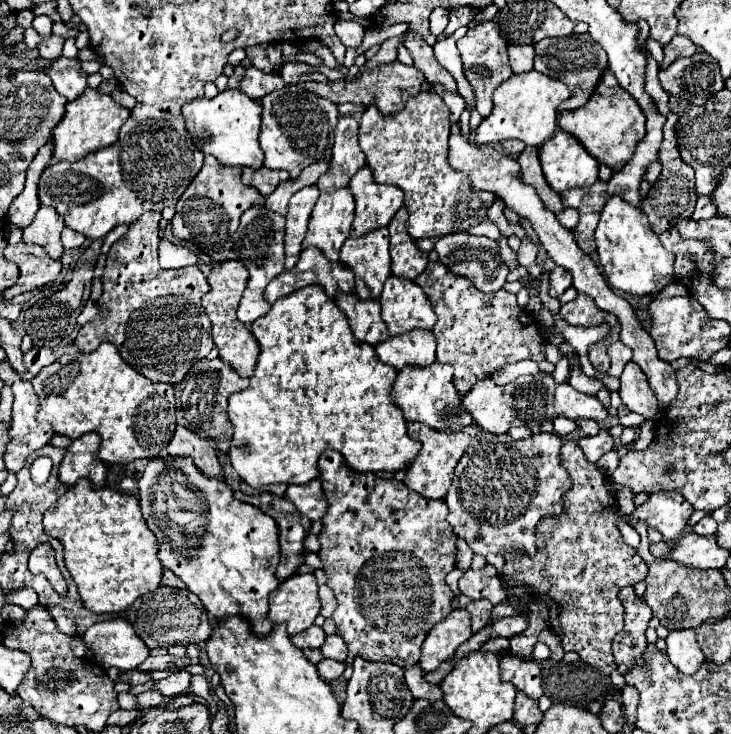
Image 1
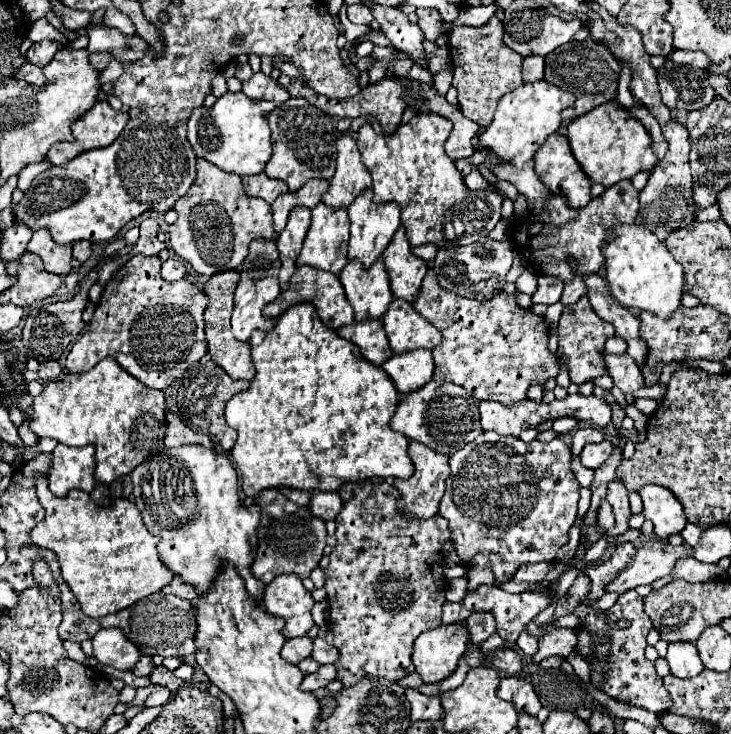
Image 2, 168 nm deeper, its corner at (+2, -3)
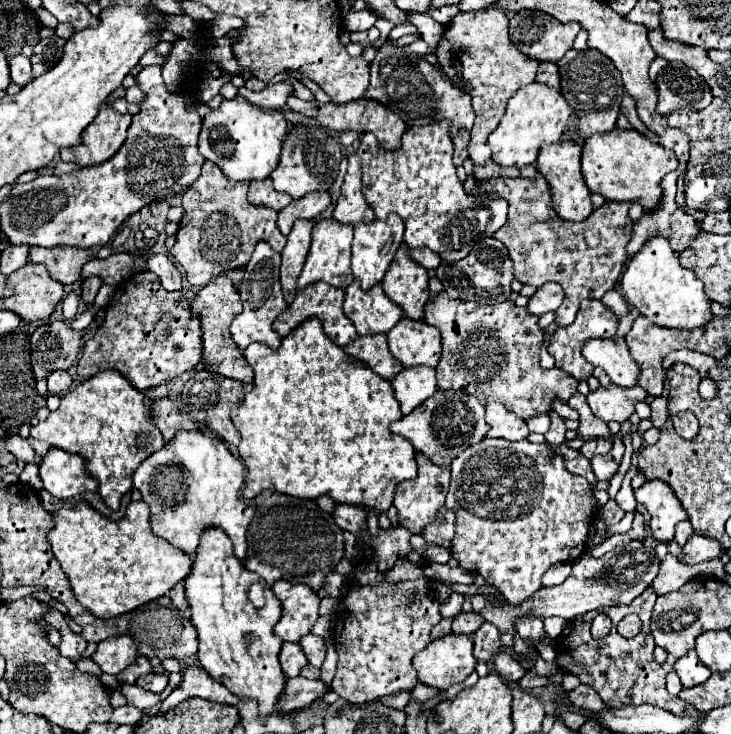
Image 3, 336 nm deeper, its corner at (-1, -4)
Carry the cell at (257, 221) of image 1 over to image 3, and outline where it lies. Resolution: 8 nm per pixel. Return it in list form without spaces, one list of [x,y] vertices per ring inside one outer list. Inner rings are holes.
[[[260,244],[258,250],[262,250],[266,254],[264,260],[260,260],[256,264],[254,270],[250,270],[250,262],[248,262],[248,268],[244,270],[244,280],[242,284],[238,286],[240,290],[240,298],[244,302],[244,312],[238,314],[230,326],[230,334],[232,334],[232,340],[236,342],[236,346],[240,350],[248,348],[248,344],[252,342],[262,342],[266,344],[268,348],[280,348],[280,338],[278,334],[272,330],[272,322],[280,316],[280,312],[284,312],[286,308],[286,302],[284,302],[284,296],[282,296],[282,288],[280,288],[280,254],[274,252],[268,244]]]

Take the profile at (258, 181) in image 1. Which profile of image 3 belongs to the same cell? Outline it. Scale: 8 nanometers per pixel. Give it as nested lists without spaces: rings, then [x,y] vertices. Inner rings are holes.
[[[264,178],[264,180],[252,180],[250,182],[250,192],[248,192],[248,202],[254,206],[270,206],[276,212],[280,212],[282,208],[286,208],[292,198],[288,194],[280,194],[272,188],[272,180]]]

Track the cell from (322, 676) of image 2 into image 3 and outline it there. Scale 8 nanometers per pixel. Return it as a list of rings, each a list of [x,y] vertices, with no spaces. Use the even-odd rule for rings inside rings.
[[[302,676],[286,680],[286,688],[280,696],[280,714],[300,710],[300,708],[312,704],[322,692],[324,692],[322,680],[308,680]]]

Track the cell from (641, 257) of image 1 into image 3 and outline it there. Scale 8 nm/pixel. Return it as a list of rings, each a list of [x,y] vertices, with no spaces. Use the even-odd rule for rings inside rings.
[[[654,238],[628,262],[626,272],[622,276],[622,292],[626,302],[640,310],[656,326],[692,330],[702,328],[712,320],[710,298],[704,292],[704,284],[696,278],[692,270],[680,266],[676,252],[670,248],[668,240]]]

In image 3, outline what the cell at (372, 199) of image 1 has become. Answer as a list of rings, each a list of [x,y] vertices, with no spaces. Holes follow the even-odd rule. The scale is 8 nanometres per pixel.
[[[390,214],[386,222],[374,220],[370,224],[358,224],[354,226],[354,240],[352,240],[352,272],[354,278],[360,280],[364,290],[370,290],[372,286],[380,284],[386,270],[390,268],[396,250],[402,244],[402,234],[404,234],[404,222],[400,216]]]

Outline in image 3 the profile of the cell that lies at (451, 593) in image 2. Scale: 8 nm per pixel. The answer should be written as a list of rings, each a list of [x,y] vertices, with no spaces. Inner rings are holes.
[[[452,592],[450,598],[448,598],[448,602],[444,602],[444,604],[440,606],[440,614],[442,614],[444,618],[454,618],[454,616],[458,616],[458,614],[462,612],[462,602],[464,602],[464,596]]]

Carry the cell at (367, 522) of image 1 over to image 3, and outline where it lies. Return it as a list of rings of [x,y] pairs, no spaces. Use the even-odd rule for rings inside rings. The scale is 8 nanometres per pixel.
[[[394,526],[390,532],[380,530],[378,536],[370,536],[364,532],[364,538],[358,540],[358,548],[364,550],[368,562],[356,566],[354,580],[346,596],[340,600],[336,610],[336,626],[332,632],[334,646],[338,652],[336,676],[332,680],[332,690],[350,704],[364,704],[374,698],[382,698],[386,694],[398,694],[404,690],[412,690],[418,684],[416,670],[412,668],[412,658],[416,652],[424,650],[430,642],[430,630],[436,626],[440,616],[440,604],[434,600],[430,590],[430,580],[424,576],[422,566],[414,566],[408,562],[410,532],[402,526]]]

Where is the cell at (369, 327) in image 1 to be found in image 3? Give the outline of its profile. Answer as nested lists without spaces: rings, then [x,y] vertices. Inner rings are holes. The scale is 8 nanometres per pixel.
[[[386,334],[360,336],[352,344],[348,344],[344,348],[344,352],[348,356],[358,358],[364,364],[368,364],[384,380],[392,380],[392,376],[396,376],[396,374],[400,374],[400,370],[404,370],[404,366],[390,354]]]

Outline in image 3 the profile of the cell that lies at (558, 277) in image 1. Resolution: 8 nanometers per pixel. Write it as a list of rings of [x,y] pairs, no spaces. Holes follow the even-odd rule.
[[[540,172],[536,178],[492,178],[476,184],[470,194],[488,194],[492,200],[504,198],[508,202],[508,222],[494,234],[494,238],[508,248],[516,280],[540,286],[528,302],[530,314],[542,316],[546,312],[556,312],[554,322],[558,326],[568,326],[576,318],[582,298],[600,300],[608,290],[614,290],[628,260],[626,244],[632,238],[628,202],[606,202],[584,222],[566,222],[554,212],[550,188]]]

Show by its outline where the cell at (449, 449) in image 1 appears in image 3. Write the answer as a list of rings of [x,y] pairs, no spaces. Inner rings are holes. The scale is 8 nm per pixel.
[[[416,454],[418,462],[418,476],[412,482],[400,482],[396,486],[396,510],[398,510],[398,524],[410,530],[412,534],[422,534],[424,528],[436,520],[436,512],[440,506],[444,506],[444,498],[448,494],[450,484],[450,468],[440,468],[432,464],[424,454]]]

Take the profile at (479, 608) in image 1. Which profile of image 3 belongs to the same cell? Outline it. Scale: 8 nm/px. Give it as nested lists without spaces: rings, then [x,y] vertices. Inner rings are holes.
[[[484,622],[474,634],[474,656],[476,660],[490,662],[500,652],[500,632],[494,624]]]

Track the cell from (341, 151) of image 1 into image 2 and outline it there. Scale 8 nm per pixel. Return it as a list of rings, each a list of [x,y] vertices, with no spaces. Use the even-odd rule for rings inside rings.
[[[341,133],[335,145],[337,169],[321,201],[329,207],[347,207],[363,189],[371,187],[371,175],[361,161],[357,141],[351,133]]]

